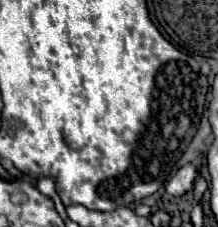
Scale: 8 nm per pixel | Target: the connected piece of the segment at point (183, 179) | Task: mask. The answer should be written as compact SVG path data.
M188 163L188 165L184 165L182 169L178 169L178 173L168 181L166 191L168 191L170 195L180 197L180 195L192 191L192 187L194 187L194 179L196 179L196 167Z

